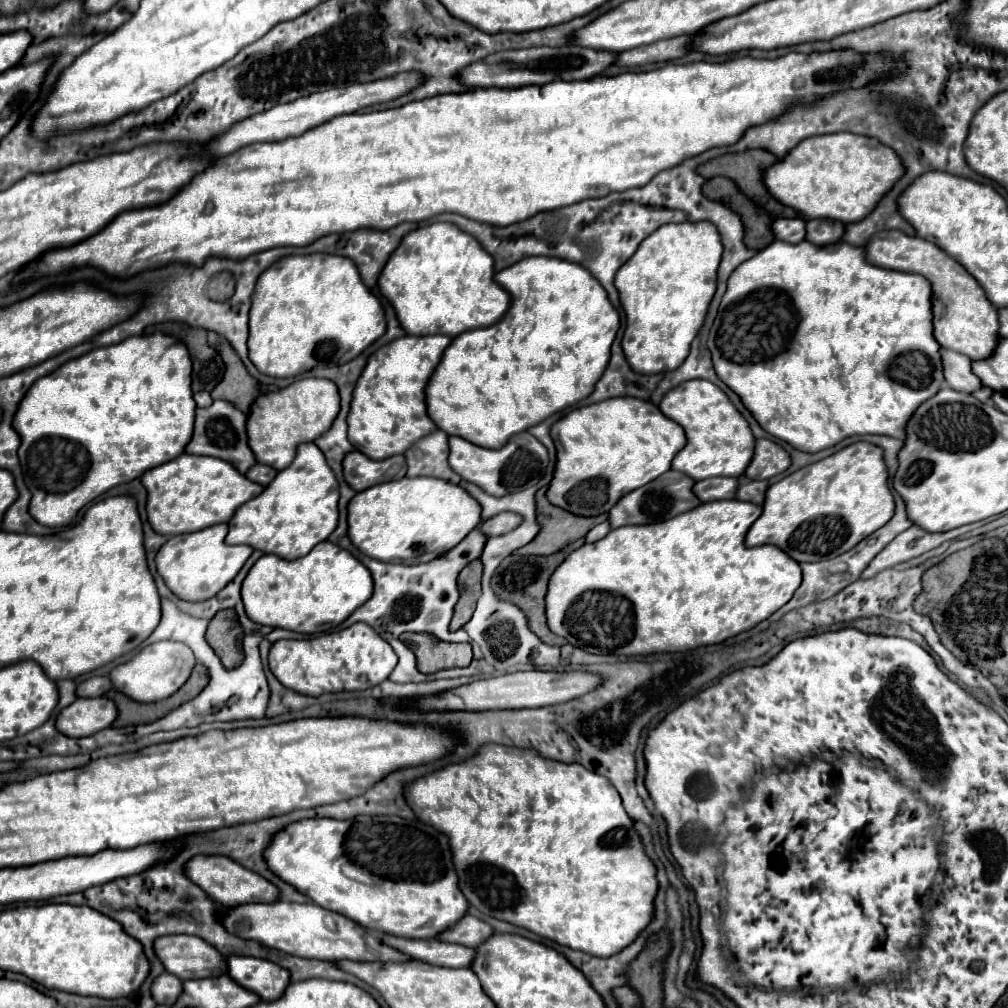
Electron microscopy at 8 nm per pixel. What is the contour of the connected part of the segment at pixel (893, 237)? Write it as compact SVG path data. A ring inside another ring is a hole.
M876 231L864 245L866 261L906 273L918 273L930 281L932 287L932 325L934 339L940 347L968 355L972 361L986 359L994 353L998 343L998 313L992 303L988 303L982 287L968 275L968 271L948 257L934 243L904 235L902 231Z

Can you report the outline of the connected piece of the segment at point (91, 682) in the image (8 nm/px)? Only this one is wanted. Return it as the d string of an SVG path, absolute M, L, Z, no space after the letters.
M90 677L76 687L78 697L102 697L112 687L108 677Z

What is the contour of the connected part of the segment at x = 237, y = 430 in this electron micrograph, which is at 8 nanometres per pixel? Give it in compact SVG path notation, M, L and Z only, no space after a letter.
M214 401L210 407L196 409L196 425L192 441L186 445L186 453L192 455L210 455L232 463L240 473L246 473L252 465L256 465L254 453L248 447L246 437L246 415L236 409L228 401Z

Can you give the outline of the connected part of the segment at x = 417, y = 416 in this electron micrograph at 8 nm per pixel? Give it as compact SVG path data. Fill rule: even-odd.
M404 335L382 345L368 357L356 381L348 413L348 439L352 439L354 449L372 459L386 459L404 453L414 441L436 429L426 413L424 387L448 345L450 337L446 335Z

